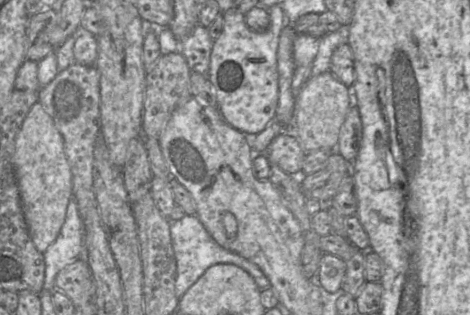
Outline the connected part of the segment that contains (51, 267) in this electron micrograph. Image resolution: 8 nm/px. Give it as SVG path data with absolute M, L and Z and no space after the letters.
M74 199L68 203L66 216L56 240L43 254L45 275L43 289L55 290L58 272L79 258L84 258L83 224Z

